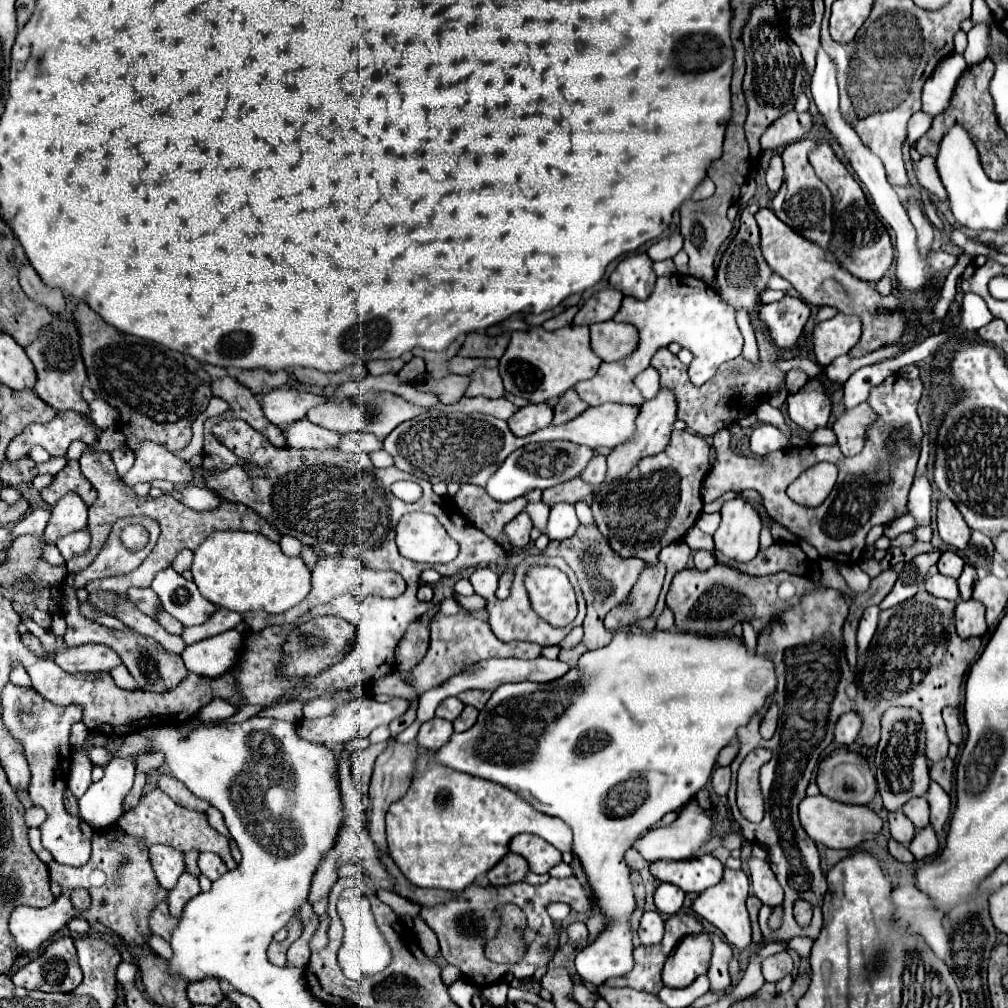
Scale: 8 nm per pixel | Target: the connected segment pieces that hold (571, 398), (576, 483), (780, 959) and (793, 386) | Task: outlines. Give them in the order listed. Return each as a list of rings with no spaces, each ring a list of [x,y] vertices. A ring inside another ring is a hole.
[[[568,389],[568,391],[560,397],[560,401],[556,403],[556,407],[554,407],[554,419],[552,419],[552,423],[554,423],[554,425],[562,425],[562,423],[578,417],[586,407],[588,407],[588,403],[584,403],[584,401],[576,395],[574,389]]]
[[[578,475],[576,479],[570,479],[568,483],[560,483],[556,487],[550,487],[542,493],[542,501],[548,503],[550,507],[564,501],[564,503],[576,503],[578,499],[586,499],[592,495],[592,487],[584,483],[584,479]]]
[[[786,951],[782,953],[776,953],[776,955],[770,955],[762,961],[762,975],[768,983],[776,983],[780,981],[784,975],[792,973],[794,965],[792,965],[792,959]]]
[[[790,369],[786,373],[786,387],[788,387],[788,393],[796,393],[804,383],[808,381],[808,375],[800,369]]]

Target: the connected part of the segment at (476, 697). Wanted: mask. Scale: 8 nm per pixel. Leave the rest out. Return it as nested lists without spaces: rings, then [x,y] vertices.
[[[464,691],[464,693],[460,693],[460,695],[456,695],[464,705],[472,705],[472,707],[476,707],[478,711],[480,709],[484,709],[484,705],[486,705],[486,701],[490,699],[490,691]]]

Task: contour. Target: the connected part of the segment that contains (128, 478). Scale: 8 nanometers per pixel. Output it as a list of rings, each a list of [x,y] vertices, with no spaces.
[[[144,441],[138,443],[134,449],[134,467],[122,477],[122,481],[128,487],[134,487],[136,483],[142,481],[152,481],[152,479],[166,479],[174,485],[184,485],[192,481],[192,467],[188,461],[182,461],[174,457],[166,447]]]

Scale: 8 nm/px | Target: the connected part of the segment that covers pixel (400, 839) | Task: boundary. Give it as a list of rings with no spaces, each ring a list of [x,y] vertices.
[[[420,751],[416,759],[416,771],[412,777],[412,785],[402,799],[392,803],[386,815],[386,837],[388,837],[388,853],[392,855],[398,869],[404,877],[416,887],[432,887],[444,891],[462,891],[474,883],[478,875],[484,875],[492,869],[506,853],[508,843],[518,833],[534,833],[548,843],[552,843],[560,851],[570,851],[572,847],[572,831],[558,817],[548,817],[536,811],[526,799],[520,799],[514,791],[508,791],[504,785],[452,771],[444,765],[426,765],[432,763],[432,751]]]

